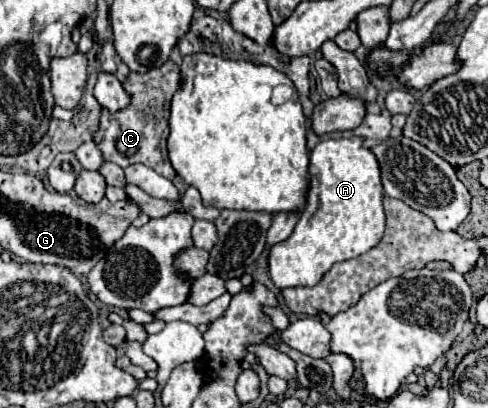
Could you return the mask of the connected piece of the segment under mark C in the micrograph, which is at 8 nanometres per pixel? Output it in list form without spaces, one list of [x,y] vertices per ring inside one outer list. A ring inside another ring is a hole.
[[[168,59],[162,67],[150,69],[146,73],[130,73],[124,81],[124,91],[130,95],[130,105],[116,113],[102,109],[100,125],[94,131],[94,143],[100,147],[104,161],[112,161],[120,167],[128,167],[134,163],[142,163],[152,167],[156,173],[174,181],[176,171],[168,163],[164,137],[168,133],[168,117],[170,117],[170,101],[180,87],[180,65]]]

